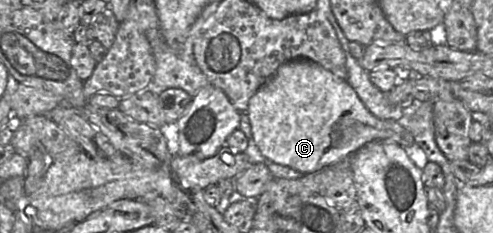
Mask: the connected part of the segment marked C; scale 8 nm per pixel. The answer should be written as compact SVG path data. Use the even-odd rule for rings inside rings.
M306 58L289 60L252 95L246 110L253 140L268 160L288 166L303 174L318 172L347 159L371 141L394 142L401 147L415 143L413 135L394 120L372 115L346 80Z

